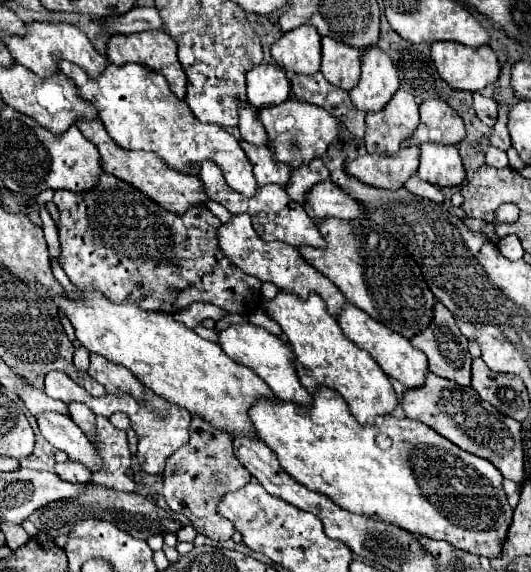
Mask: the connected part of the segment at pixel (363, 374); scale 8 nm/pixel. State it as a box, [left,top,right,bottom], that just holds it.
[272,290,398,426]

